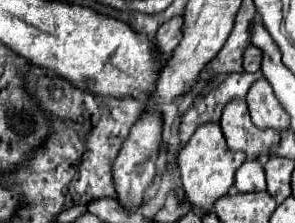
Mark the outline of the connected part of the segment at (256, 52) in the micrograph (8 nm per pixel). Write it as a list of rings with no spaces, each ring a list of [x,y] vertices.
[[[251,45],[251,47],[245,51],[245,57],[243,57],[243,69],[249,71],[249,73],[255,73],[255,71],[259,71],[261,61],[263,61],[263,51],[261,51],[259,47],[253,47],[253,45]]]

